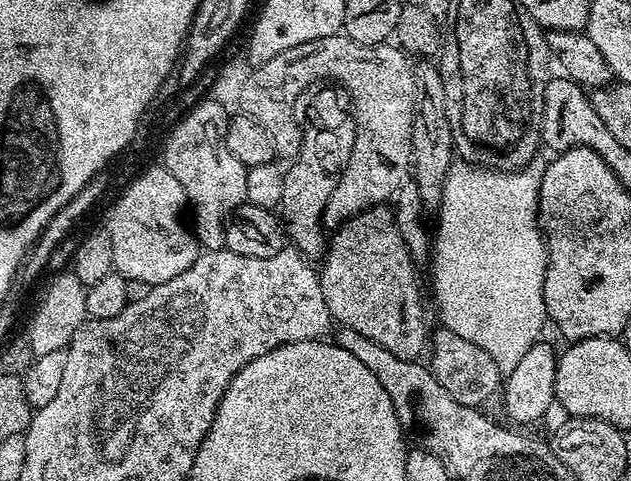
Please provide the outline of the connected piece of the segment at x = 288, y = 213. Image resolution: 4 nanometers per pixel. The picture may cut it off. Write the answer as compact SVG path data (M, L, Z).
M320 86L311 97L311 104L307 107L307 121L305 119L302 128L303 140L299 155L290 164L292 167L288 166L283 172L285 190L281 192L278 210L281 212L286 238L295 242L292 243L294 250L308 260L315 261L326 252L329 242L323 227L323 210L327 207L333 189L339 184L339 174L351 156L355 140L355 117L351 113L351 98L341 86Z

